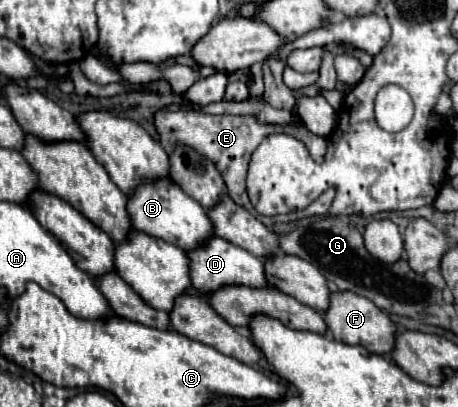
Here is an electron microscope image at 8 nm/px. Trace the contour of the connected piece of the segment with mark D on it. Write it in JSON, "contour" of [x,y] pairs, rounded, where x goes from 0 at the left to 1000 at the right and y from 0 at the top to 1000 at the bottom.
{"contour":[[[467,580],[463,590],[454,590],[454,600],[437,604],[432,614],[415,619],[415,644],[419,644],[419,703],[432,722],[463,722],[472,713],[480,713],[485,703],[590,703],[590,693],[581,688],[576,673],[576,639],[541,624],[537,614],[507,604],[502,595]]]}

